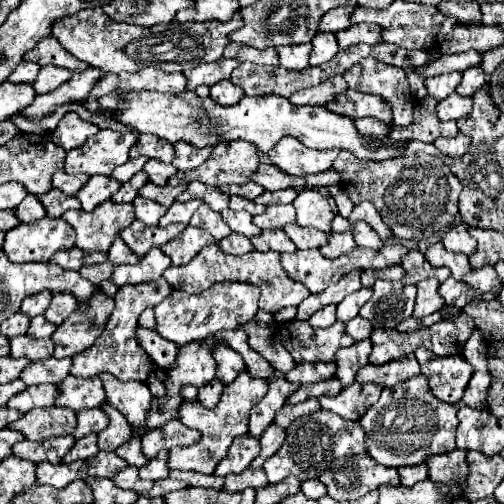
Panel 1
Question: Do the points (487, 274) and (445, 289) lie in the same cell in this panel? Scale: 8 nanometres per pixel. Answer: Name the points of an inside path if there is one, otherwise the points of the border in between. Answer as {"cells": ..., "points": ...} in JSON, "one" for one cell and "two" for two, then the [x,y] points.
{"cells":"two","points":[[462,281],[468,284],[468,286],[471,286],[472,288],[479,290],[481,293],[491,291],[499,293]]}

